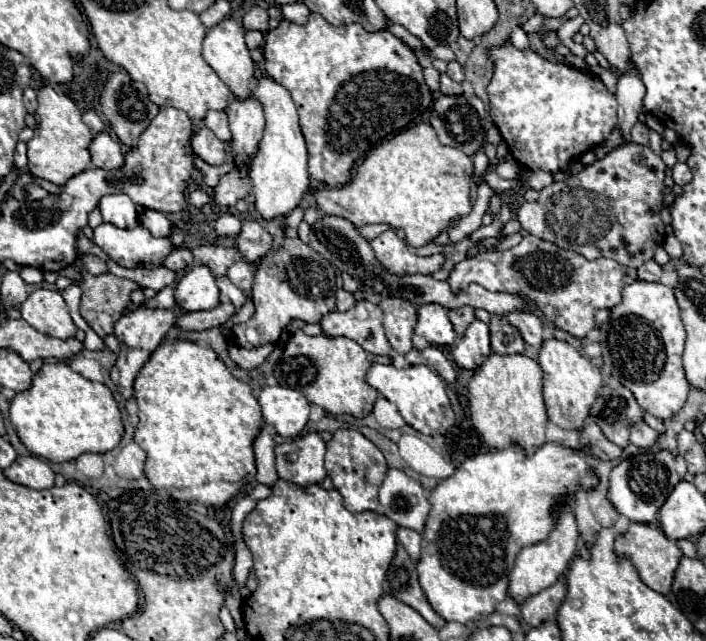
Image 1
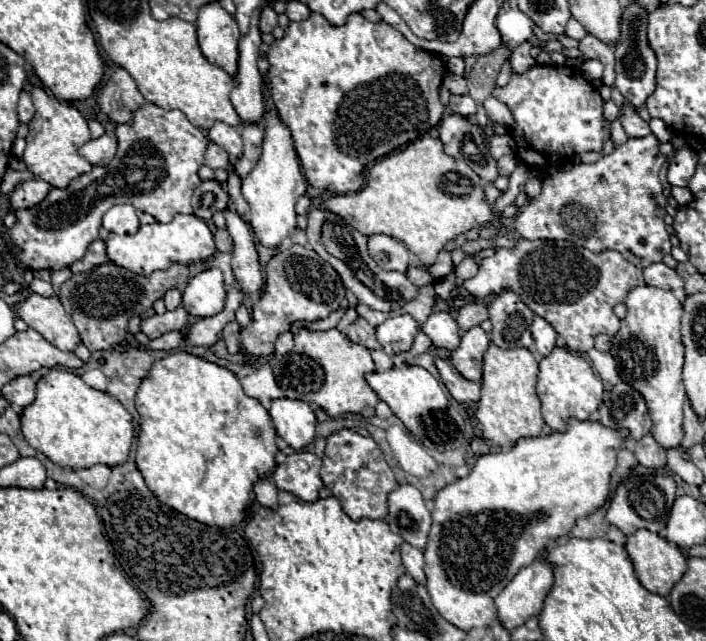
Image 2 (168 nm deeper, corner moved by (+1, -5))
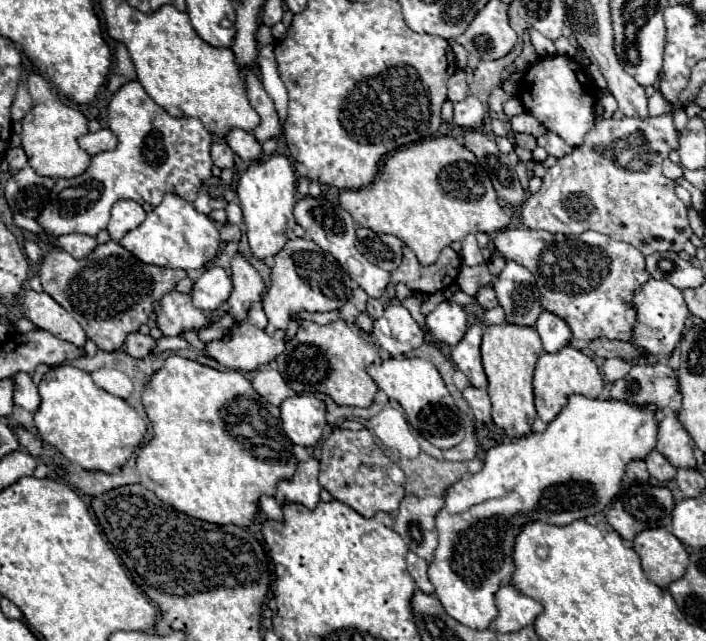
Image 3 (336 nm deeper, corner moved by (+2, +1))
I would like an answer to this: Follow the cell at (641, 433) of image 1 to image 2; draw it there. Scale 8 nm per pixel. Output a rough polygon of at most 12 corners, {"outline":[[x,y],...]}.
{"outline":[[650,434],[636,442],[638,462],[650,470],[666,466],[666,450]]}

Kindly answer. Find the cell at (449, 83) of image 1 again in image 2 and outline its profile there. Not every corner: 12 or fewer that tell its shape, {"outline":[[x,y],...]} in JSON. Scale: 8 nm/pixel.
{"outline":[[468,94],[450,96],[450,110],[474,116],[476,104]]}

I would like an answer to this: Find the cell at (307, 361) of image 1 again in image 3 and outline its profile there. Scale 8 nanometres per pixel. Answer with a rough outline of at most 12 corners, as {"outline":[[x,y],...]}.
{"outline":[[303,320],[277,356],[297,394],[373,404],[371,336]]}

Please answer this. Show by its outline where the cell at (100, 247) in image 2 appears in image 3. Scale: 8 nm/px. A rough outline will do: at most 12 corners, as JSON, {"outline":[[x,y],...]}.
{"outline":[[67,234],[55,244],[73,258],[89,256],[97,240],[85,234]]}

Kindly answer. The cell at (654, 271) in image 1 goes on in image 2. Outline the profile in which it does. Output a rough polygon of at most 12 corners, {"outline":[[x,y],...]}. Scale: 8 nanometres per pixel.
{"outline":[[664,262],[650,264],[644,280],[664,290],[682,288],[684,280]]}

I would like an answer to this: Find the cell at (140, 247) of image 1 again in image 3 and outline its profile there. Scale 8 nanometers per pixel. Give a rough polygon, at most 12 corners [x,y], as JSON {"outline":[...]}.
{"outline":[[175,194],[119,244],[145,264],[195,270],[219,252],[209,216]]}

